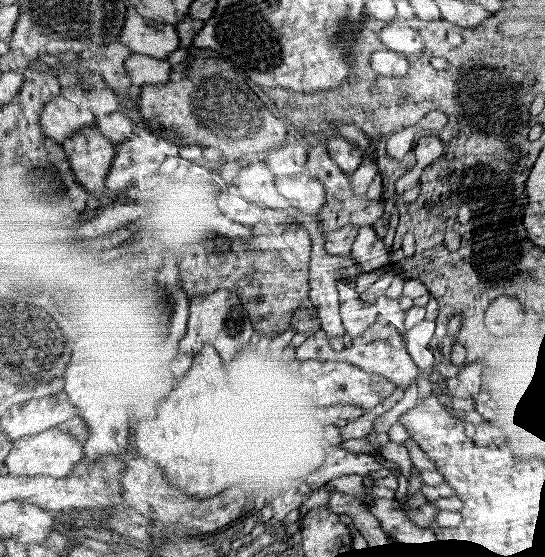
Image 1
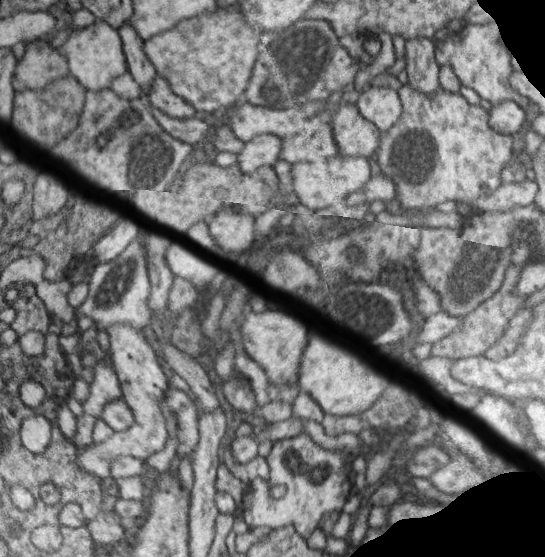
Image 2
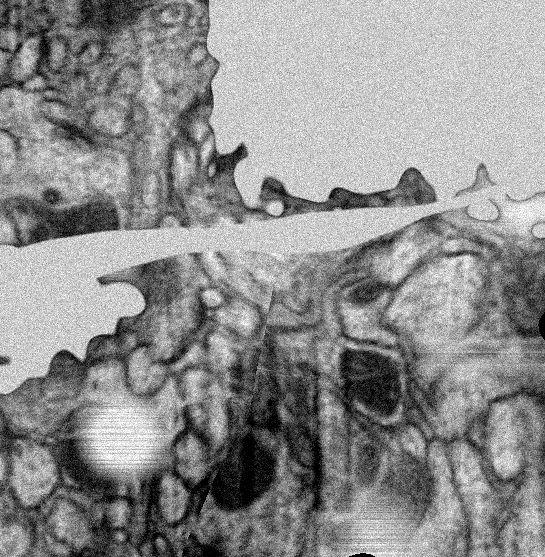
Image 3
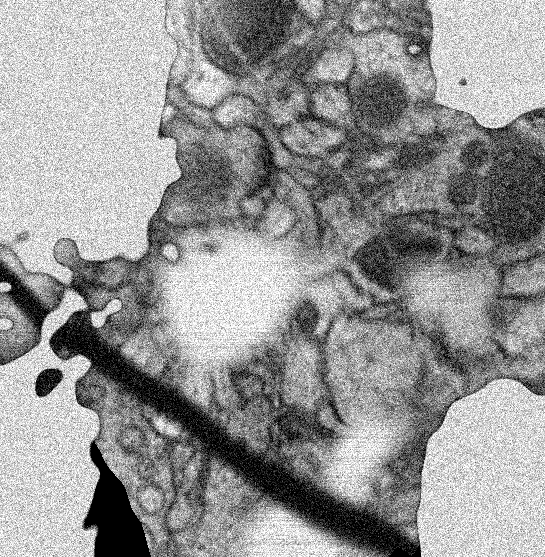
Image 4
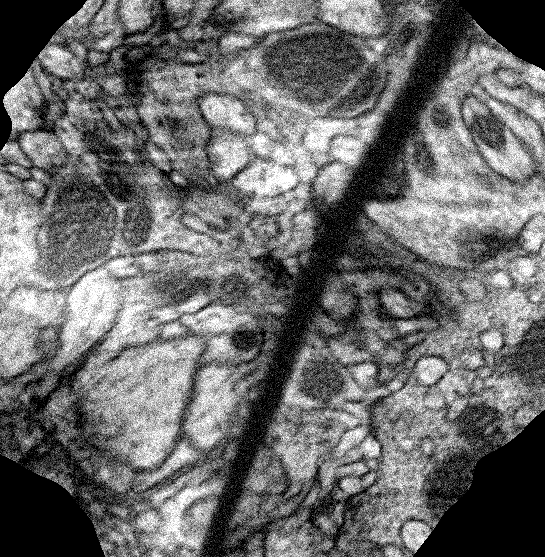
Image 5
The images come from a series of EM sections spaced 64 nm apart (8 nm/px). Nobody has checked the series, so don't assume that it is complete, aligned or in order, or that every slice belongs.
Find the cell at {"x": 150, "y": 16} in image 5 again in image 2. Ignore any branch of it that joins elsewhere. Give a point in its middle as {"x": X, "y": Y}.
{"x": 474, "y": 55}

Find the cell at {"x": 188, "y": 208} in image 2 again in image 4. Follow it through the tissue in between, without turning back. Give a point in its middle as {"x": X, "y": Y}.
{"x": 212, "y": 165}

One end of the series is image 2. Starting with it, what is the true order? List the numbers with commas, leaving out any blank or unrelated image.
2, 3, 4, 1, 5

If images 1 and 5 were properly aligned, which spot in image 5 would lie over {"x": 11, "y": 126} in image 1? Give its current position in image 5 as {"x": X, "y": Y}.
{"x": 169, "y": 78}

